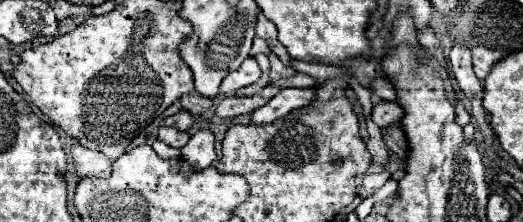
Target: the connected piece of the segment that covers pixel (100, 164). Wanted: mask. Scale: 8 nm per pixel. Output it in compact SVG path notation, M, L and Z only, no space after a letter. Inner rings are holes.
M74 143L72 157L74 157L74 173L78 179L108 177L112 173L112 161L104 159L100 151L92 151L92 149L82 147L80 143Z

